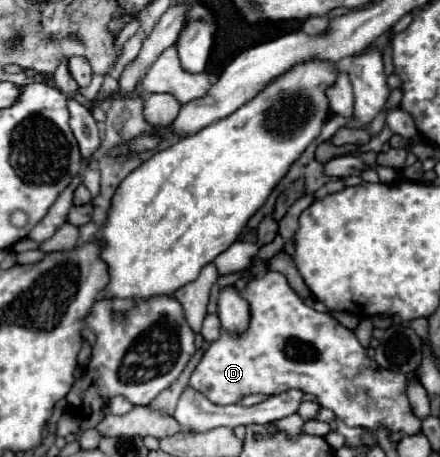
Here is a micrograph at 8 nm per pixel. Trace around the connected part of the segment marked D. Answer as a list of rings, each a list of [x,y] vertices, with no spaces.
[[[268,271],[264,277],[252,279],[244,289],[244,297],[250,303],[250,327],[242,335],[228,333],[226,339],[210,343],[190,377],[188,385],[192,389],[204,393],[204,397],[208,397],[216,405],[232,405],[238,403],[242,397],[254,393],[278,395],[288,389],[300,389],[314,395],[322,407],[332,409],[334,415],[348,427],[366,427],[370,431],[378,431],[380,427],[384,427],[392,433],[402,431],[406,435],[414,435],[420,431],[422,421],[412,413],[406,397],[406,376],[400,371],[380,369],[378,363],[366,355],[364,347],[350,329],[336,323],[332,315],[318,313],[310,305],[302,303],[302,299],[290,289],[282,273]]]

